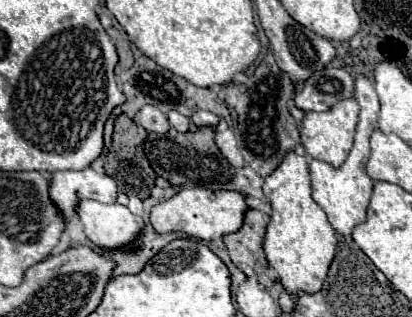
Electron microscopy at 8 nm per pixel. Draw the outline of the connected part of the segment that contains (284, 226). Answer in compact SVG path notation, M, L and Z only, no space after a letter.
M289 151L277 169L265 179L263 193L271 203L271 223L263 243L269 265L277 271L279 281L289 293L317 293L335 257L337 237L325 211L311 197L307 157L303 153Z

